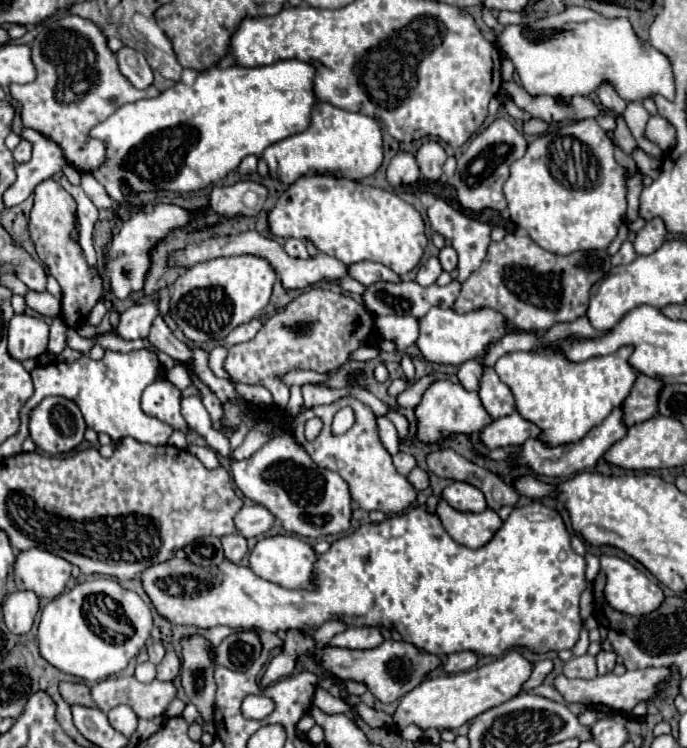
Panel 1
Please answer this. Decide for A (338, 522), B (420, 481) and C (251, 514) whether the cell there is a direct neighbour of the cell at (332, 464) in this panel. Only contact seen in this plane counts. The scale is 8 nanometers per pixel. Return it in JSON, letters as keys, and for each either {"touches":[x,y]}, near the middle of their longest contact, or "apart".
{"A":{"touches":[324,467]},"B":{"touches":[411,484]},"C":"apart"}

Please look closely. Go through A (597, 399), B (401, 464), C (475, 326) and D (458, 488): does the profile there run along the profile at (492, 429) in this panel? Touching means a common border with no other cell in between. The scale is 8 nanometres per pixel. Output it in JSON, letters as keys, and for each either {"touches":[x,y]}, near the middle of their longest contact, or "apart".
{"A":{"touches":[530,421]},"B":"apart","C":"apart","D":"apart"}

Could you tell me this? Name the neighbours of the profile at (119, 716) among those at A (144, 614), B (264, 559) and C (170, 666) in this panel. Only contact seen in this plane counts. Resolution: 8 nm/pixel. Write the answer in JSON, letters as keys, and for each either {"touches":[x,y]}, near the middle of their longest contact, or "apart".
{"A":"apart","B":"apart","C":"apart"}

